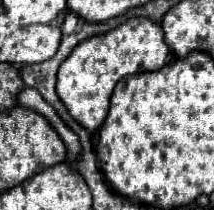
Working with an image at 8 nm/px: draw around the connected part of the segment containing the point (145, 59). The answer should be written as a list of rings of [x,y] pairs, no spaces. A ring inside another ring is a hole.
[[[144,17],[128,19],[124,25],[104,33],[104,35],[94,35],[70,53],[66,61],[58,69],[58,83],[56,83],[56,93],[66,105],[68,113],[86,129],[86,131],[96,131],[100,129],[102,121],[106,119],[108,107],[110,107],[110,97],[116,87],[116,83],[122,77],[144,73],[144,71],[158,71],[162,65],[166,65],[170,59],[170,49],[164,43],[164,33],[162,27]]]

